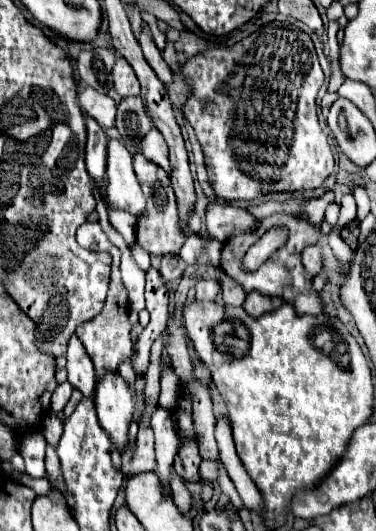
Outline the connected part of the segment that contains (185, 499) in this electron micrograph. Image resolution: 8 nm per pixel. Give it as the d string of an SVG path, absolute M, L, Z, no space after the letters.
M174 468L171 469L170 478L174 502L180 511L186 513L191 508L191 495Z

